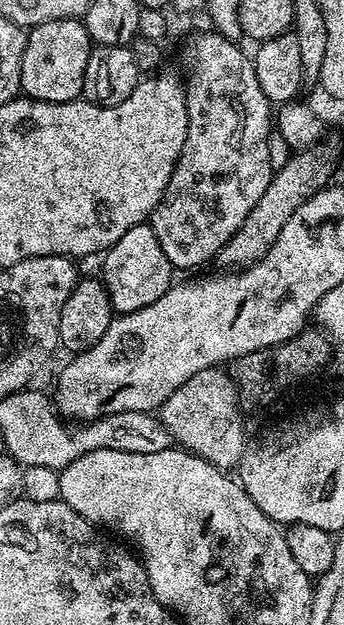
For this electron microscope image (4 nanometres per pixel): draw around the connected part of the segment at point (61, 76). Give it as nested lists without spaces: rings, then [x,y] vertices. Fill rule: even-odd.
[[[82,19],[41,22],[27,32],[27,45],[21,58],[21,82],[24,97],[45,102],[69,102],[82,97],[85,62],[93,47],[91,35]]]

